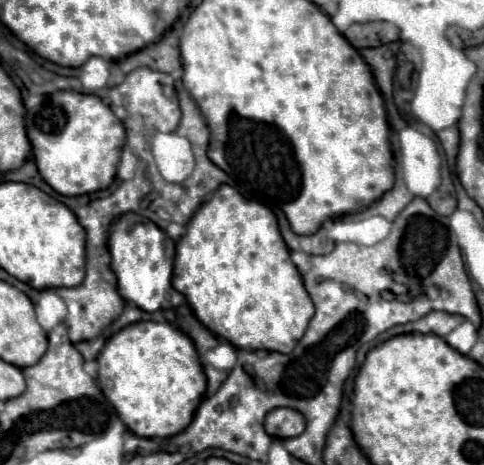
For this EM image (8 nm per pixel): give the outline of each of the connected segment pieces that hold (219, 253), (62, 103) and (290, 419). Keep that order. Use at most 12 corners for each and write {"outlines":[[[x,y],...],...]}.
{"outlines":[[[220,185],[172,285],[238,349],[290,353],[314,303],[268,207]],[[54,91],[26,115],[44,181],[106,189],[124,125],[96,95]],[[274,409],[264,429],[276,439],[298,437],[306,427],[302,413]]]}

